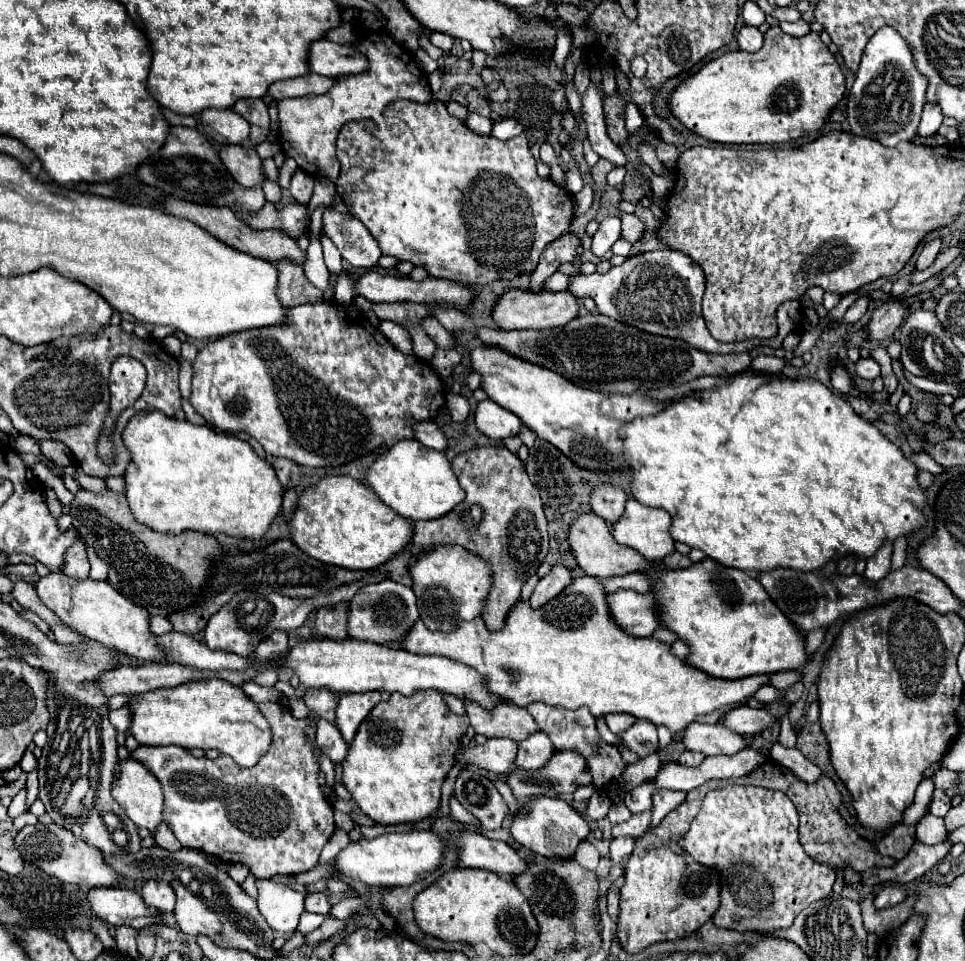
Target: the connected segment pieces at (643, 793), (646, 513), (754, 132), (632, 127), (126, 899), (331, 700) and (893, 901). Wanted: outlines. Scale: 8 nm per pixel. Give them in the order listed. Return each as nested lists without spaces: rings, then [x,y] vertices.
[[[647,783],[625,793],[625,805],[631,811],[631,815],[641,815],[651,809],[651,793],[653,793],[651,785],[647,785]]]
[[[629,499],[623,517],[613,523],[611,535],[617,543],[639,551],[647,561],[661,561],[673,551],[669,523],[671,515],[667,511],[645,507]]]
[[[769,27],[765,33],[763,47],[755,53],[735,51],[723,53],[721,57],[705,63],[697,73],[683,79],[675,91],[669,95],[667,107],[673,117],[687,127],[687,131],[713,141],[713,143],[727,143],[727,145],[741,145],[741,143],[785,143],[797,139],[809,131],[817,131],[829,111],[837,107],[845,93],[845,75],[835,59],[829,53],[827,45],[819,39],[819,33],[807,33],[805,37],[791,37],[785,35],[779,27]]]
[[[627,101],[625,103],[625,127],[627,127],[627,131],[637,137],[641,131],[641,125],[643,125],[641,111],[637,109],[637,105],[633,101]]]
[[[93,887],[85,891],[91,911],[109,925],[129,925],[143,929],[159,923],[161,913],[147,907],[139,893],[121,887]]]
[[[307,689],[307,693],[303,695],[305,705],[321,719],[327,721],[335,721],[335,701],[339,697],[335,697],[335,693],[327,693],[327,689]]]
[[[887,885],[873,897],[873,905],[875,905],[875,909],[885,909],[885,907],[897,905],[903,899],[905,899],[905,891],[901,891],[899,887]]]

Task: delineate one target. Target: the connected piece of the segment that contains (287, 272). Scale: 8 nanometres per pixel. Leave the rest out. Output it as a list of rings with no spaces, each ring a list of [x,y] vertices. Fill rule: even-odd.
[[[281,259],[275,263],[275,267],[279,269],[279,301],[285,307],[323,301],[321,289],[307,281],[303,265],[293,263],[289,259]]]

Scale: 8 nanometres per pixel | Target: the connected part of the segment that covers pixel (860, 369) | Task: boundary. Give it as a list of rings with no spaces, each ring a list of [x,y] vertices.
[[[859,359],[855,363],[855,369],[857,369],[857,375],[861,379],[867,379],[867,381],[873,381],[875,377],[879,377],[879,365],[875,359]]]

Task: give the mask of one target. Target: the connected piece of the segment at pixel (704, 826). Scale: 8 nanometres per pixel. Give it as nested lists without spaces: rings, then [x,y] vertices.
[[[727,785],[721,789],[713,789],[705,795],[701,803],[701,811],[691,821],[691,827],[685,833],[681,845],[701,865],[711,865],[721,871],[723,877],[721,907],[713,917],[717,927],[735,929],[739,933],[747,933],[747,931],[773,933],[777,929],[787,929],[805,907],[831,893],[837,873],[827,869],[827,865],[819,865],[811,861],[805,855],[797,839],[797,823],[799,817],[793,801],[789,801],[787,795],[779,791],[753,787],[753,785]]]

